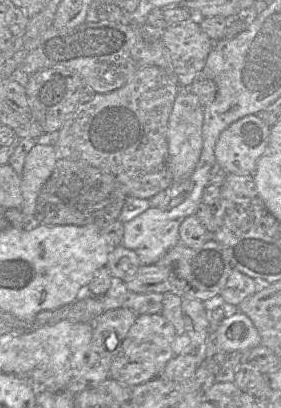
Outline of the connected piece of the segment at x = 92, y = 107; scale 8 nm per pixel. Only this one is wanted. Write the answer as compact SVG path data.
M145 66L121 88L109 93L96 93L88 103L79 104L58 131L54 147L57 159L86 162L113 176L124 187L127 197L149 200L173 182L168 166L167 132L169 116L180 87L158 66Z

